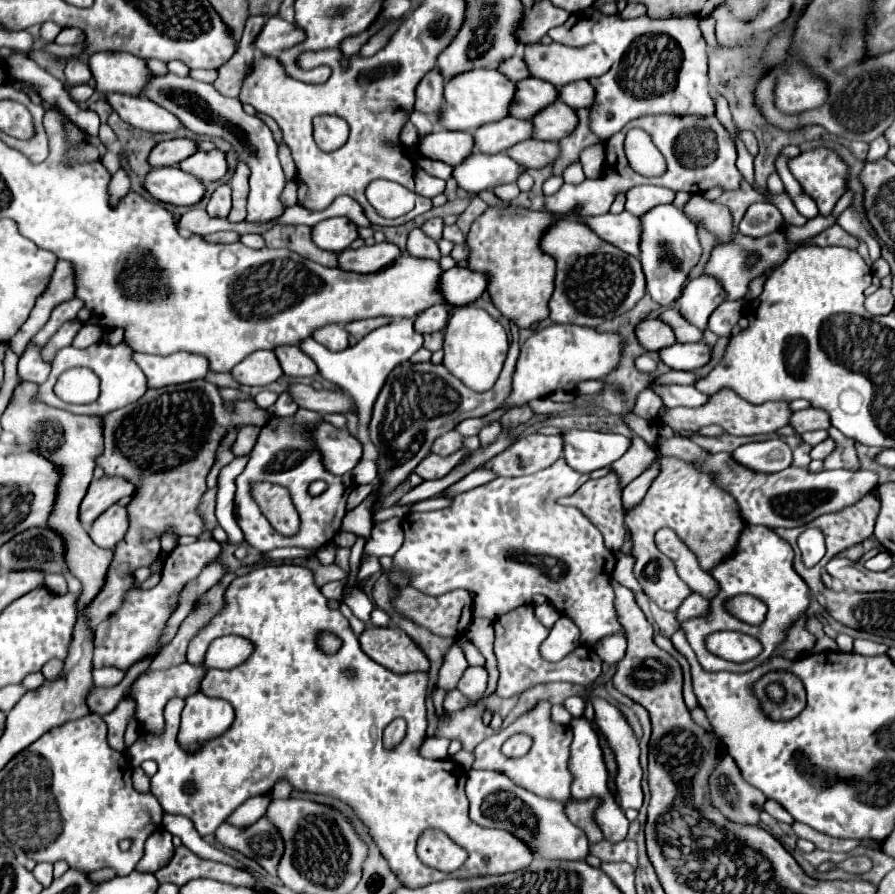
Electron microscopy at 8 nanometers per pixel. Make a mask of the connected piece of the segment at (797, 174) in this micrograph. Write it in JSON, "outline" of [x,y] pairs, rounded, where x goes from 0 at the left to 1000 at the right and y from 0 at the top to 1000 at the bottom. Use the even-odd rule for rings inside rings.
{"outline":[[[923,166],[896,170],[889,177],[883,177],[880,188],[898,215],[909,221],[918,242],[925,242],[936,221],[945,215],[947,186]]]}

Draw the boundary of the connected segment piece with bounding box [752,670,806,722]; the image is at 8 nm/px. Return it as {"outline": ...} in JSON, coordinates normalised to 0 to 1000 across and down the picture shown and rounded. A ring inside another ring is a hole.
{"outline":[[[878,749],[856,752],[849,761],[842,763],[840,774],[842,774],[842,779],[847,781],[851,796],[854,796],[860,805],[865,805],[865,808],[869,808],[869,805],[885,805],[885,803],[889,803],[889,801],[898,794],[898,790],[901,790],[901,772],[898,772],[898,767],[896,767],[896,761],[894,761],[892,756],[887,756],[885,752],[880,754]],[[860,763],[872,763],[872,765],[878,770],[880,779],[878,779],[878,785],[876,785],[876,787],[863,787],[863,785],[858,783],[854,770],[856,770]]]}

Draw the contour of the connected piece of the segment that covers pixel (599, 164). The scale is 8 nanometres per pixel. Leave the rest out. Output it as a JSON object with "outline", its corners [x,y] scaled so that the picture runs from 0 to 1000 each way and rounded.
{"outline":[[[664,161],[648,170],[648,181],[653,186],[655,199],[668,199],[675,190],[675,163]]]}

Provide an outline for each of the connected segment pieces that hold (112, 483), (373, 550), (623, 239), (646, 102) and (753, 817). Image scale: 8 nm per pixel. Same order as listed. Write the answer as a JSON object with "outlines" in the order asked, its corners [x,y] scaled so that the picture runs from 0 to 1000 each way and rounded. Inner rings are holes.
{"outlines":[[[[116,532],[112,537],[103,537],[87,573],[92,588],[101,588],[118,568],[123,568],[127,562],[145,553],[145,539],[139,539],[139,535]]],[[[436,579],[418,586],[415,601],[409,604],[406,622],[402,626],[402,640],[407,644],[416,644],[422,640],[425,631],[422,626],[427,622],[438,622],[449,611],[449,593],[447,593],[447,579]]],[[[704,237],[693,239],[673,239],[673,242],[653,242],[653,251],[666,260],[670,266],[682,271],[684,275],[691,275],[699,284],[706,284],[713,289],[713,271],[715,271],[715,248]]],[[[657,9],[650,13],[637,16],[635,25],[630,25],[630,29],[615,32],[612,40],[618,46],[639,51],[639,54],[650,54],[661,47],[673,47],[677,51],[677,60],[682,60],[682,65],[686,67],[684,76],[675,85],[657,89],[664,98],[664,114],[659,119],[659,145],[673,159],[677,159],[684,150],[693,148],[693,143],[697,143],[704,134],[715,130],[798,128],[798,110],[789,87],[789,78],[791,78],[789,45],[780,31],[780,20],[775,16],[749,18],[749,20],[726,20],[724,16],[717,16],[708,22],[695,22],[691,18],[677,18],[664,9]]],[[[813,843],[807,848],[804,857],[793,870],[793,888],[798,902],[807,906],[809,913],[836,922],[847,922],[857,895],[849,884],[845,884],[829,870],[827,859]]]]}

